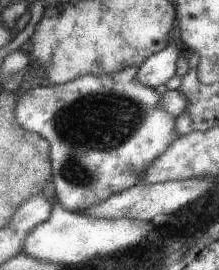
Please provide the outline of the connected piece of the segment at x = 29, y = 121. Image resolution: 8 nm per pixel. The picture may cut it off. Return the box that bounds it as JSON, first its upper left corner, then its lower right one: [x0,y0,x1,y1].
[16,66,181,213]

